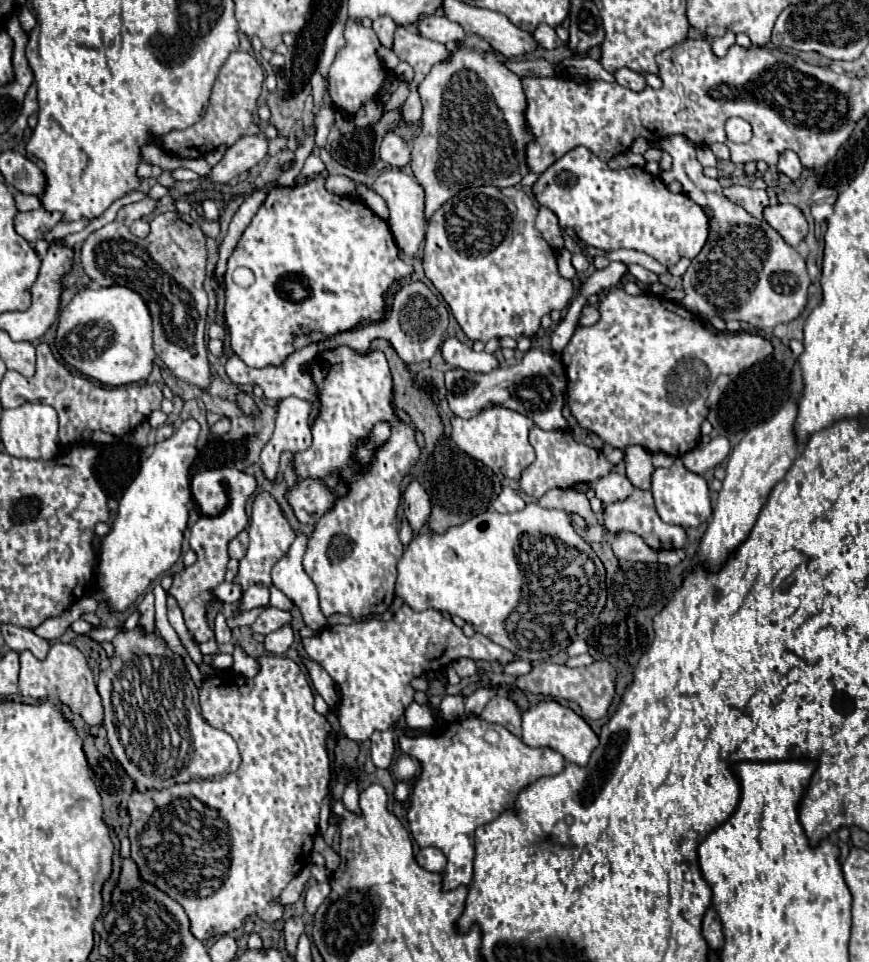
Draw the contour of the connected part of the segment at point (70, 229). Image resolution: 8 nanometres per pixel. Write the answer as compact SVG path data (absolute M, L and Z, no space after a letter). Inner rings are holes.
M80 219L80 221L76 221L76 223L66 223L66 225L64 225L64 223L58 223L55 227L52 227L51 231L48 231L48 233L44 235L44 239L49 242L58 241L58 239L62 239L62 237L82 231L86 225L88 225L86 219Z

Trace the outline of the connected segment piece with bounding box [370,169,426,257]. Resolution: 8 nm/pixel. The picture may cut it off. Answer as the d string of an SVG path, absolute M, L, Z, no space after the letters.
M388 169L384 171L376 183L370 185L372 189L376 189L384 201L388 203L390 209L390 221L392 221L392 233L394 239L398 243L398 247L402 249L404 255L414 257L424 241L424 229L426 229L426 217L424 217L424 191L422 187L416 183L416 179L400 169Z

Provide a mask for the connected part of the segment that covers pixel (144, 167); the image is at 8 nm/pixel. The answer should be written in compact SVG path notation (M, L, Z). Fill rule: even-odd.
M142 162L140 163L140 167L138 167L138 177L140 177L140 179L142 179L142 177L144 177L144 179L146 179L146 177L154 177L154 179L156 179L156 177L162 175L162 171L164 171L162 167L152 165L152 163Z

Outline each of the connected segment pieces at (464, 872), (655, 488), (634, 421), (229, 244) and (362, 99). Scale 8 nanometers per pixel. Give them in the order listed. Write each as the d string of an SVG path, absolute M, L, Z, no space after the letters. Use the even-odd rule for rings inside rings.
M464 717L464 719L458 719L458 721L452 721L452 723L448 723L448 725L446 725L442 731L438 731L438 733L426 733L426 735L416 735L416 737L400 735L400 737L398 737L398 745L400 745L400 751L402 751L404 755L410 755L410 757L418 759L418 761L420 761L420 767L422 767L420 779L418 779L418 783L414 785L414 791L412 791L412 795L410 795L408 827L410 827L410 831L412 831L416 843L418 843L420 847L438 847L438 849L446 855L448 865L446 865L446 871L444 871L444 891L456 889L458 885L466 885L466 887L468 887L468 885L472 883L472 875L474 875L474 869L472 869L472 867L474 867L474 831L476 831L476 827L486 825L486 823L498 819L500 813L504 813L506 809L510 809L510 807L514 805L514 801L516 801L516 795L518 795L520 787L526 787L526 785L534 783L536 779L544 777L544 775L558 775L558 773L564 769L564 757L562 757L558 751L552 751L550 747L528 747L528 745L522 743L516 735L512 735L508 729L504 729L504 727L500 727L500 725L494 725L494 723L488 723L488 721L480 719L480 717Z
M680 459L674 461L672 467L658 467L652 473L652 495L656 503L656 511L664 523L680 525L680 527L698 527L712 515L710 507L710 491L706 479L696 475L684 467Z
M614 287L614 289L610 289L608 295L600 301L598 311L600 311L600 321L598 321L596 325L592 325L592 327L576 327L576 331L574 331L574 335L572 335L572 339L570 339L570 343L564 347L564 351L562 351L560 357L562 357L562 363L564 363L564 367L566 367L566 377L568 377L568 405L570 405L572 415L576 417L576 421L578 421L584 429L588 429L588 431L600 435L608 445L618 447L618 449L620 449L622 445L642 445L642 447L644 447L646 451L650 451L650 453L662 451L662 453L668 453L668 455L674 455L674 457L682 457L684 453L688 453L690 449L694 449L694 447L698 445L698 441L700 441L700 425L702 425L702 421L708 417L706 399L708 399L710 387L714 385L716 377L722 375L722 373L736 375L736 373L740 373L742 369L752 367L756 361L762 361L764 357L768 357L768 355L772 353L770 341L762 339L760 335L750 335L750 333L744 333L744 331L732 333L732 335L730 335L730 333L718 333L718 335L714 335L712 331L708 331L708 329L702 325L702 321L700 321L694 313L690 313L688 309L684 309L680 303L674 303L674 301L664 299L662 295L642 293L642 295L632 297L632 295L624 293L622 287Z
M254 191L254 193L240 205L240 209L236 211L236 215L232 217L232 223L230 223L230 227L228 227L228 233L226 233L222 245L220 245L220 259L218 259L216 269L214 269L214 271L216 271L216 279L218 279L218 283L220 283L222 289L226 289L226 285L224 285L224 273L226 273L228 257L232 255L232 251L234 251L234 247L236 247L240 235L244 233L244 229L248 227L248 223L252 221L252 217L256 215L256 211L258 211L260 205L264 203L264 199L266 199L266 193L264 193L264 191Z
M346 21L344 29L346 45L336 53L334 63L330 65L328 81L330 81L330 97L332 103L348 115L356 115L356 111L378 97L380 87L384 85L384 79L388 77L388 69L382 65L382 61L376 55L376 47L380 45L376 39L374 29L366 29L356 21Z

